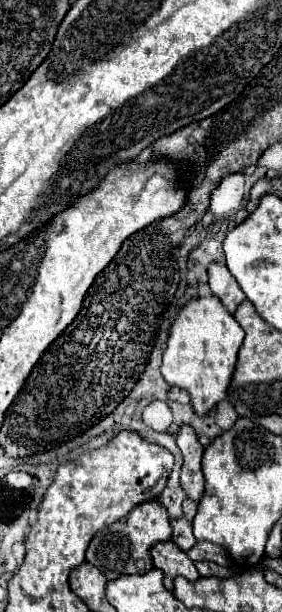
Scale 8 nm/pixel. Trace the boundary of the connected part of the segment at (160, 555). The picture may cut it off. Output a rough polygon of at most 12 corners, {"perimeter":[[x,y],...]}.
{"perimeter":[[158,542],[150,550],[154,568],[164,572],[164,588],[176,576],[196,580],[194,562],[176,542]]}

